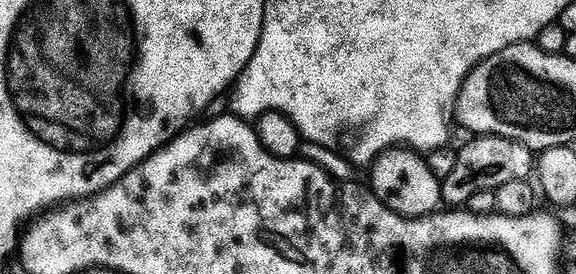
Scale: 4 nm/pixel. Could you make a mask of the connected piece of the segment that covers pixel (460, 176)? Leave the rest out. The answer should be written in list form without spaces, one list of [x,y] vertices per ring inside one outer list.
[[[477,137],[471,139],[461,151],[457,153],[457,164],[451,174],[443,181],[443,203],[452,208],[462,208],[476,194],[476,190],[488,192],[497,189],[514,180],[527,180],[534,172],[534,156],[531,149],[522,144],[502,137]]]

